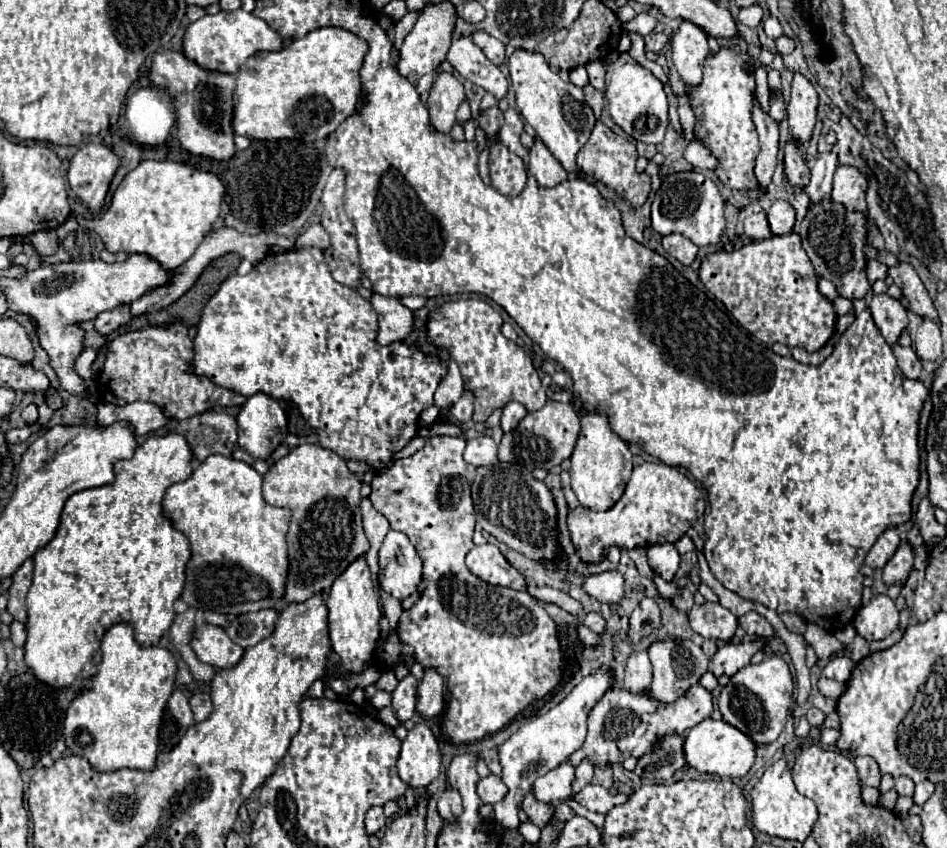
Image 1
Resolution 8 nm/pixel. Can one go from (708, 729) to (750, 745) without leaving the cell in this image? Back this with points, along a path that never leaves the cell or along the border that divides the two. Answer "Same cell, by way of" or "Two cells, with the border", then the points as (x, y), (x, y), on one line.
Same cell, by way of (715, 745), (742, 740)

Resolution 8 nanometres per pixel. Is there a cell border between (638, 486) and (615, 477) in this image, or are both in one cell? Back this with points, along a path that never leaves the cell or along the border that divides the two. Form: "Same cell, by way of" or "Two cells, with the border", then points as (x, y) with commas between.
Two cells, with the border (580, 505), (596, 512), (605, 512), (613, 508), (615, 503), (624, 495), (633, 472), (633, 467)

